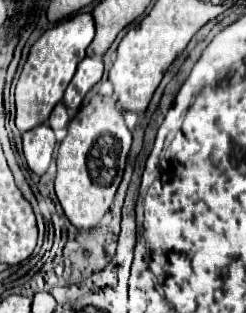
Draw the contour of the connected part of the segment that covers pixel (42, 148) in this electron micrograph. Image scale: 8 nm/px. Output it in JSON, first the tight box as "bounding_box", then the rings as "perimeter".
{"bounding_box":[22,124,56,176],"perimeter":[[[40,124],[38,128],[24,132],[22,142],[24,142],[24,156],[28,162],[28,168],[34,174],[42,176],[52,162],[52,152],[56,146],[52,128],[48,124]]]}

